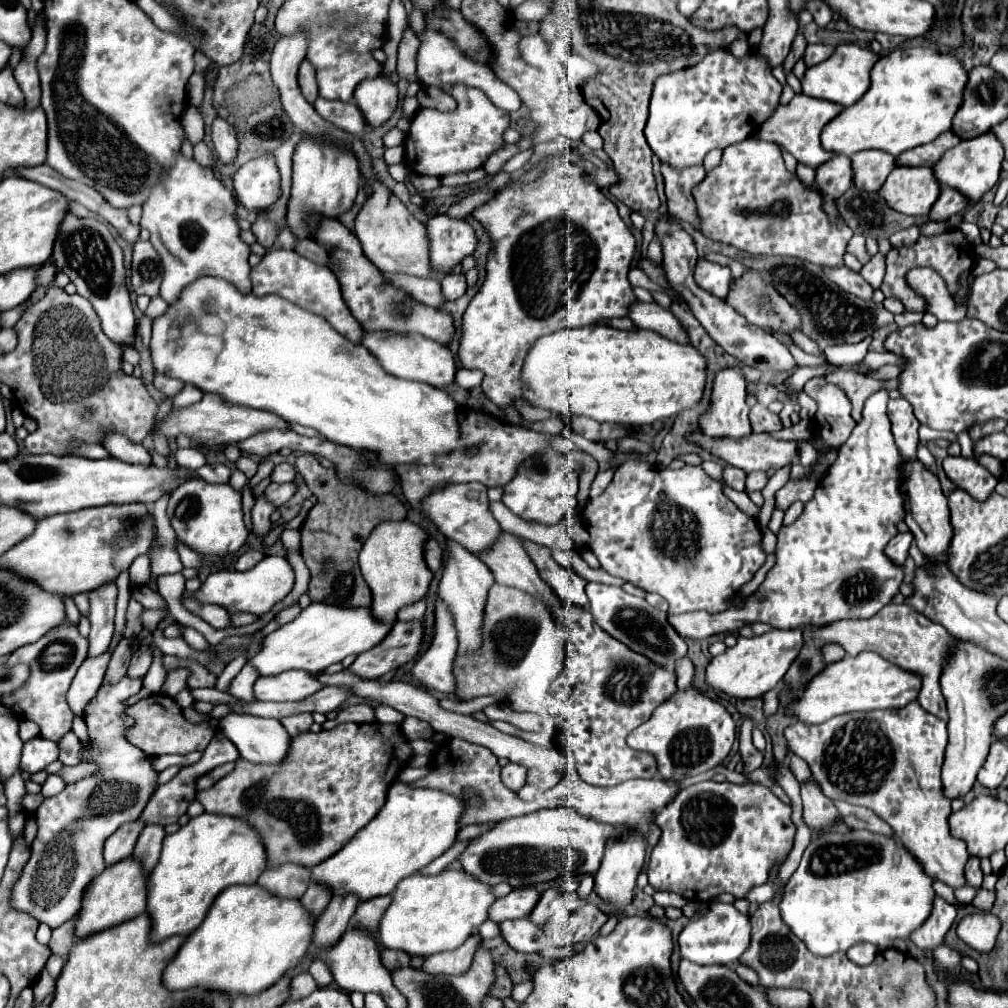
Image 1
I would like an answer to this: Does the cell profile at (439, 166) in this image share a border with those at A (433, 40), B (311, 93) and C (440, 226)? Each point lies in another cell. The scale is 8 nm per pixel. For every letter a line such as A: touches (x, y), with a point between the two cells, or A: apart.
A: touches (479, 90)
B: apart
C: apart

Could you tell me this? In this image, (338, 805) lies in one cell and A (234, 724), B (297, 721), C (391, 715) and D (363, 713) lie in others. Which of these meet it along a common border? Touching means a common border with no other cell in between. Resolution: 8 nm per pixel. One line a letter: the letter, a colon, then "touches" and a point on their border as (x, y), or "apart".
A: touches (271, 763)
B: touches (301, 733)
C: touches (387, 724)
D: touches (349, 721)

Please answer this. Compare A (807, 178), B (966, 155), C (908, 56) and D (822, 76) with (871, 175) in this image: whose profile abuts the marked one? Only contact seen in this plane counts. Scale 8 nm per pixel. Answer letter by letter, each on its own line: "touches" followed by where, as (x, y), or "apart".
A: apart
B: apart
C: touches (873, 149)
D: apart

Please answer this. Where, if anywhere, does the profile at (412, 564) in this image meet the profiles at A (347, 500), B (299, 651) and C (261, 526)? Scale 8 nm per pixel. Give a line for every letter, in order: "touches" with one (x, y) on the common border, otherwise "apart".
A: touches (361, 549)
B: touches (378, 618)
C: apart

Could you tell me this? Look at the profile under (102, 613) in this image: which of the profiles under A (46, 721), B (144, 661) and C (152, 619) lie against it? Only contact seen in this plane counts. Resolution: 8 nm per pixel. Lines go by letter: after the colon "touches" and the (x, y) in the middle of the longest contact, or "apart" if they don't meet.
A: touches (87, 647)
B: apart
C: apart

